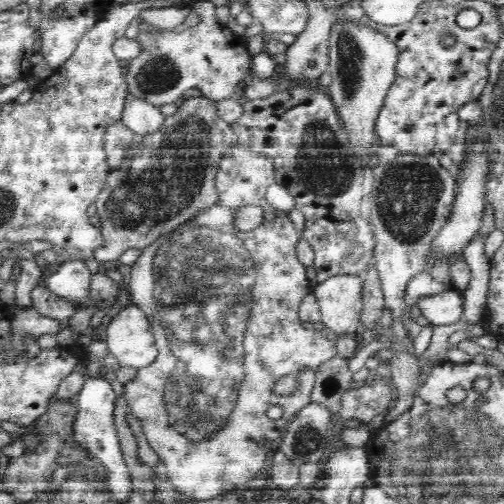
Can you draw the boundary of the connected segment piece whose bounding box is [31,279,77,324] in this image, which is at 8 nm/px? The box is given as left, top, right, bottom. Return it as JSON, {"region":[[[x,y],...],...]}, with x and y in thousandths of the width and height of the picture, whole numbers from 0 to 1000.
{"region":[[[79,554],[77,563],[62,577],[65,613],[83,627],[115,633],[131,643],[131,635],[153,615],[151,601],[99,583],[89,563],[91,560],[81,560]]]}

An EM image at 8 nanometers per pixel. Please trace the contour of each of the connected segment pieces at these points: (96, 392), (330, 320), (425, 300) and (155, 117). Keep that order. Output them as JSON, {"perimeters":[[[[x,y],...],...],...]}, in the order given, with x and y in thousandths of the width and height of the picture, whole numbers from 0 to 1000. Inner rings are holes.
{"perimeters":[[[[202,742],[192,746],[175,746],[165,770],[153,784],[155,825],[151,833],[153,869],[177,891],[187,909],[198,913],[206,933],[212,935],[212,970],[218,984],[234,996],[250,996],[262,980],[262,952],[258,950],[258,933],[242,911],[242,895],[230,863],[230,845],[226,843],[226,798],[232,788],[222,772],[222,758],[206,750]]],[[[675,544],[625,562],[619,579],[637,619],[633,637],[683,665],[716,651],[720,554],[706,544]]],[[[897,569],[861,585],[835,587],[827,595],[835,625],[859,645],[901,643],[917,627],[917,587]]],[[[258,185],[248,194],[248,206],[240,242],[258,254],[266,268],[296,268],[321,250],[327,232],[313,210]]]]}

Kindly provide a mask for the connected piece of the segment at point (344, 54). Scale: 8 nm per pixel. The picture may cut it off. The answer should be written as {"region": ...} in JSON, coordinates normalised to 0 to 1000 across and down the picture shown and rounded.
{"region":[[[663,38],[653,67],[653,129],[647,145],[659,153],[651,185],[681,254],[694,274],[704,310],[726,333],[744,327],[744,238],[758,218],[764,190],[788,145],[794,101],[788,85],[756,62],[698,38]]]}

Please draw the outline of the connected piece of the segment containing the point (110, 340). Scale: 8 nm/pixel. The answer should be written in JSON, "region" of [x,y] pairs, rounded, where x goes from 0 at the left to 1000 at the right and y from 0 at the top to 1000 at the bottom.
{"region":[[[260,601],[222,629],[206,659],[206,673],[216,702],[242,728],[292,728],[315,700],[292,627]]]}

